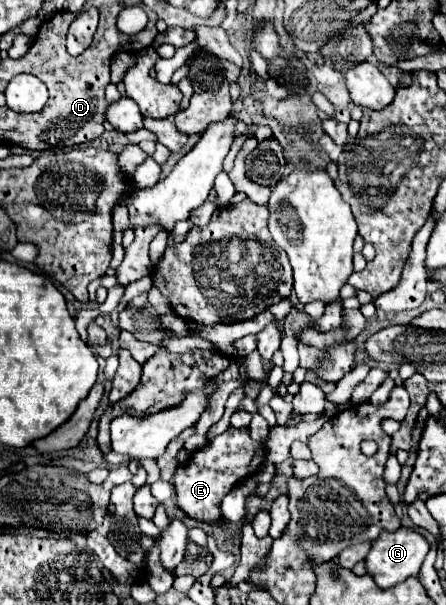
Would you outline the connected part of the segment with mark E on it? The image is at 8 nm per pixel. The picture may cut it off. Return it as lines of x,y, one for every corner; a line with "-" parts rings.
226,429
222,435
208,441
202,449
194,451
186,465
178,467
174,473
176,505
190,517
208,525
222,521
220,503
236,483
258,473
266,461
266,447
250,437
248,429

